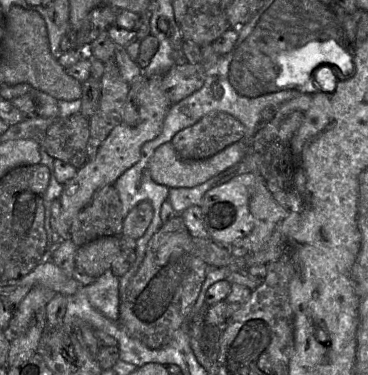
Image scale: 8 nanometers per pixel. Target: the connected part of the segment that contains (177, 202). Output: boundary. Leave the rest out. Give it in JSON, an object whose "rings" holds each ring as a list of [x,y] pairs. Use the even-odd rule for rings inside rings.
{"rings":[[[236,173],[233,174],[220,174],[216,175],[206,182],[197,185],[192,188],[177,187],[170,188],[168,200],[177,214],[181,214],[187,208],[193,205],[202,206],[202,201],[205,193],[214,186],[218,186],[230,179],[238,176]]]}

